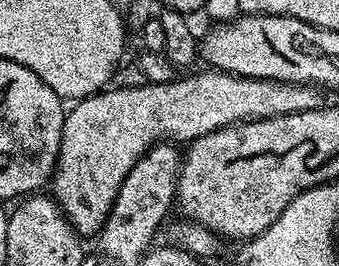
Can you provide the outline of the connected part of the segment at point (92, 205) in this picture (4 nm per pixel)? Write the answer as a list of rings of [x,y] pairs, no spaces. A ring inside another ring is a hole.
[[[206,70],[184,80],[172,79],[170,84],[140,83],[140,88],[108,87],[84,100],[72,103],[63,117],[61,146],[55,163],[55,174],[49,181],[49,192],[71,227],[80,237],[94,237],[111,213],[117,190],[125,182],[125,174],[137,166],[142,156],[160,142],[190,142],[230,124],[243,120],[264,120],[270,116],[293,114],[320,107],[318,87],[309,84],[286,84],[276,80],[254,80],[248,76],[235,76],[232,72]]]

